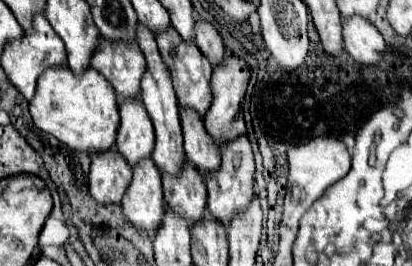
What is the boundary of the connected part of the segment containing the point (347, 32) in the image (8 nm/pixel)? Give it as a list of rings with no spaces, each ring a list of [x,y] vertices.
[[[351,17],[343,23],[343,41],[347,53],[361,65],[375,67],[385,57],[385,41],[381,33],[363,17]]]

